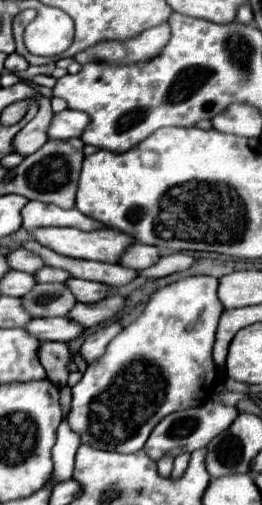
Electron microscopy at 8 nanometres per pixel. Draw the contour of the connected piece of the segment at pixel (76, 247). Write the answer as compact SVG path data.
M40 227L34 229L32 235L38 243L50 247L60 255L106 263L118 263L122 251L134 243L132 237L116 229L86 233L70 227Z

